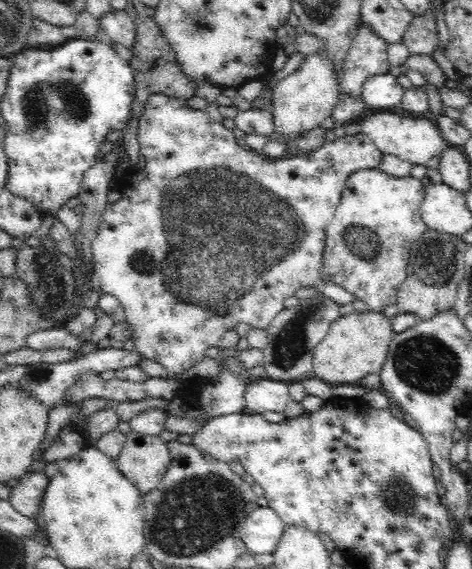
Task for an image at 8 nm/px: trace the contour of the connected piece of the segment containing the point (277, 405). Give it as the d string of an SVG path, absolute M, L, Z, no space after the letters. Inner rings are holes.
M268 378L255 379L245 390L245 400L247 412L283 412L291 400L288 383Z

